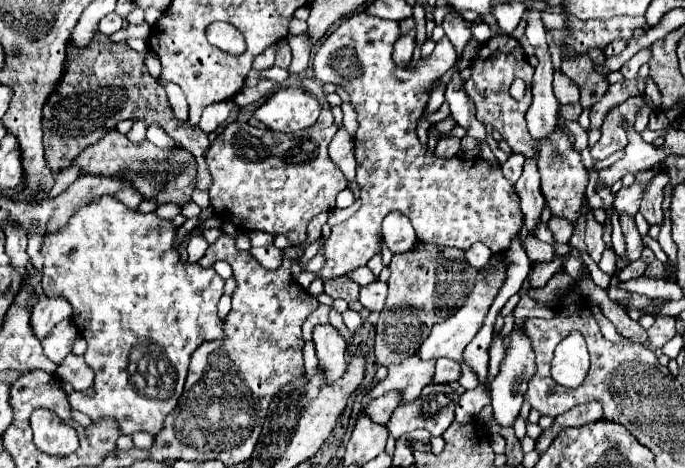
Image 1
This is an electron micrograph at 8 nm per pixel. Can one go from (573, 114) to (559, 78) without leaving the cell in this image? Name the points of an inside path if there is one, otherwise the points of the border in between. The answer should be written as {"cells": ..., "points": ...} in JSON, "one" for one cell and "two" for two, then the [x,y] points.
{"cells":"two","points":[[561,105],[564,106],[567,104],[574,104],[575,102],[579,102]]}

